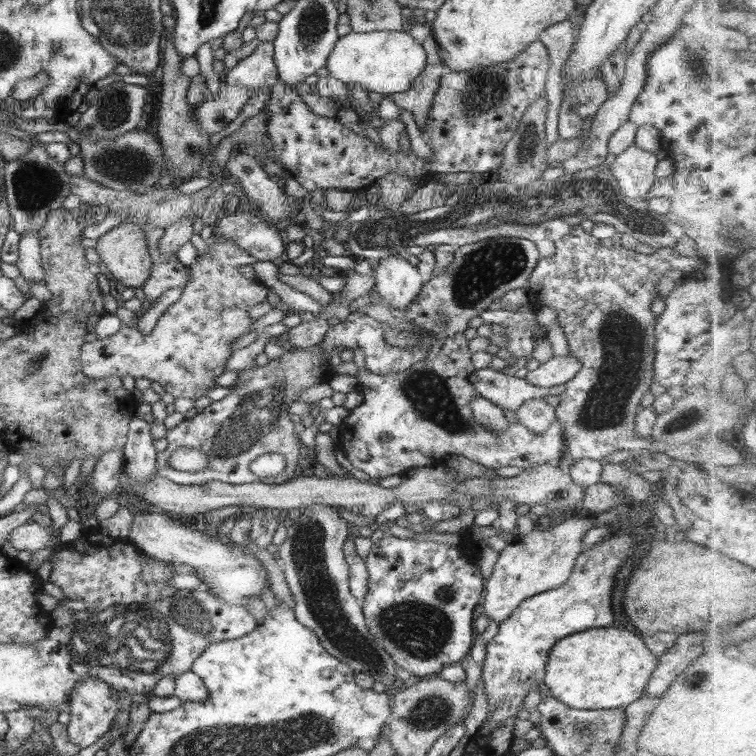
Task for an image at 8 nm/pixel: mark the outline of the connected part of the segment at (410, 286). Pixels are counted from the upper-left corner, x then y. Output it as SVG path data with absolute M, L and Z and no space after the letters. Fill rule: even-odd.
M401 255L387 256L379 261L374 274L381 303L393 311L403 312L415 301L427 277Z

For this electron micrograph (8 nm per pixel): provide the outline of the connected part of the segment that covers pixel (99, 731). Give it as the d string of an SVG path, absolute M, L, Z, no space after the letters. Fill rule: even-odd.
M84 677L72 690L72 696L67 701L70 720L67 725L67 733L70 742L80 748L86 748L96 744L108 732L112 725L112 720L118 713L118 693L107 682L96 677Z

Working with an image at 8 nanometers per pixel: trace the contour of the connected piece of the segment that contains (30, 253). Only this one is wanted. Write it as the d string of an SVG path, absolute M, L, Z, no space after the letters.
M29 230L20 239L18 249L18 266L26 282L45 282L45 272L41 265L41 250L38 230Z

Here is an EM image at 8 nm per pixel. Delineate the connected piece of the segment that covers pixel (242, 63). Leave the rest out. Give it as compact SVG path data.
M261 42L248 58L240 59L232 70L225 71L222 77L223 84L247 86L254 94L261 88L270 90L274 85L282 84L273 52L273 42Z

